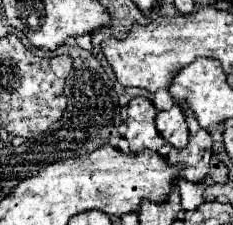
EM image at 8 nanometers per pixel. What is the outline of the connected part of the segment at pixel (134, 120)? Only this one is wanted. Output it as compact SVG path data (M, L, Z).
M135 96L129 102L129 116L125 120L127 132L125 138L129 142L131 152L141 152L141 150L159 150L165 140L155 128L155 106L143 98Z

